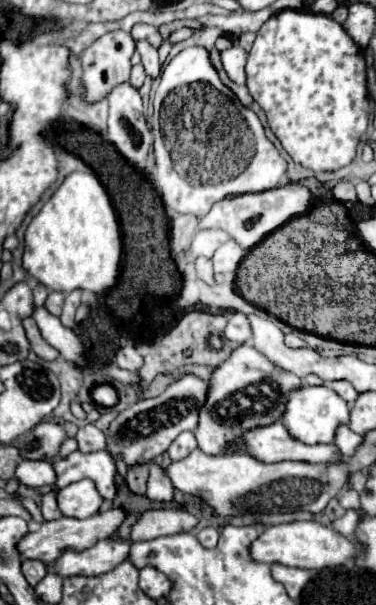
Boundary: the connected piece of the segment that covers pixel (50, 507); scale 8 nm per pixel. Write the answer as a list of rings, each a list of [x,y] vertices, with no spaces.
[[[50,491],[48,495],[44,495],[40,509],[42,509],[42,515],[44,515],[46,521],[52,521],[52,519],[60,519],[62,517],[60,509],[56,507],[56,491]]]

